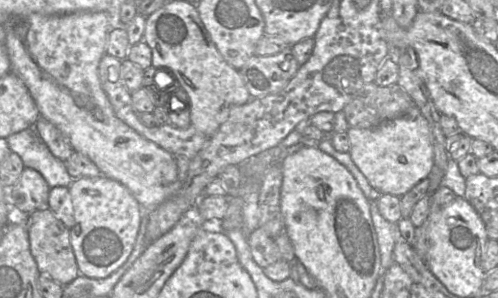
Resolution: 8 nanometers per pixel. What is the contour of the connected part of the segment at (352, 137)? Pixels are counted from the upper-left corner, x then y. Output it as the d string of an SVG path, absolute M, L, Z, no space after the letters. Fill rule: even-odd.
M414 106L406 116L399 117L372 129L349 128L349 154L376 190L376 196L391 194L402 197L423 179L434 167L434 151L429 124Z

